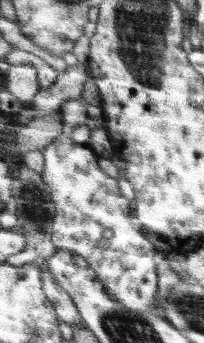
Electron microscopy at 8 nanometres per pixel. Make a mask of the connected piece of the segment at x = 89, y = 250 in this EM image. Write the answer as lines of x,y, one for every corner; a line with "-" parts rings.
66,131
46,146
42,154
44,171
41,177
49,188
51,202
55,204
51,241
57,248
71,249
74,254
81,254
82,258
86,258
89,266
96,272
97,279
105,284
106,294
116,300
118,306
128,308
130,312
152,313
159,306
156,250
152,243
142,236
139,220
130,214
130,202
120,194
118,182
98,168
98,158
92,150
84,148
84,144
74,144

